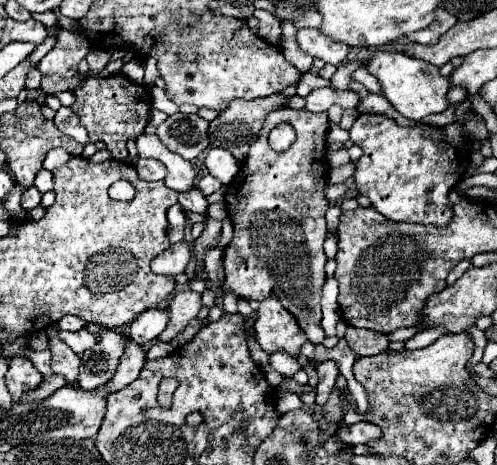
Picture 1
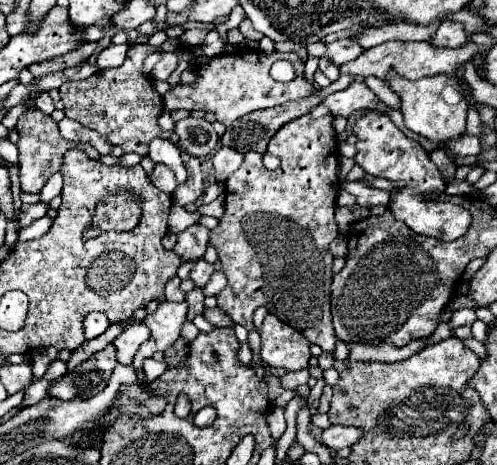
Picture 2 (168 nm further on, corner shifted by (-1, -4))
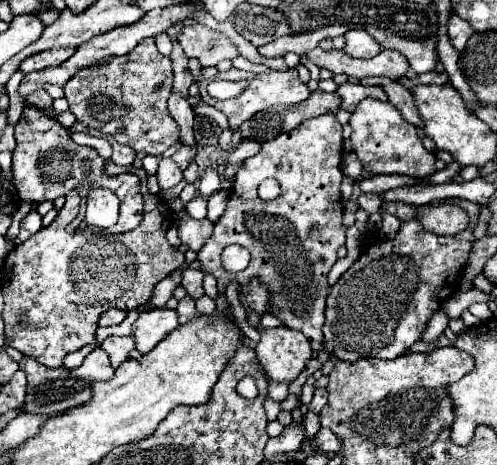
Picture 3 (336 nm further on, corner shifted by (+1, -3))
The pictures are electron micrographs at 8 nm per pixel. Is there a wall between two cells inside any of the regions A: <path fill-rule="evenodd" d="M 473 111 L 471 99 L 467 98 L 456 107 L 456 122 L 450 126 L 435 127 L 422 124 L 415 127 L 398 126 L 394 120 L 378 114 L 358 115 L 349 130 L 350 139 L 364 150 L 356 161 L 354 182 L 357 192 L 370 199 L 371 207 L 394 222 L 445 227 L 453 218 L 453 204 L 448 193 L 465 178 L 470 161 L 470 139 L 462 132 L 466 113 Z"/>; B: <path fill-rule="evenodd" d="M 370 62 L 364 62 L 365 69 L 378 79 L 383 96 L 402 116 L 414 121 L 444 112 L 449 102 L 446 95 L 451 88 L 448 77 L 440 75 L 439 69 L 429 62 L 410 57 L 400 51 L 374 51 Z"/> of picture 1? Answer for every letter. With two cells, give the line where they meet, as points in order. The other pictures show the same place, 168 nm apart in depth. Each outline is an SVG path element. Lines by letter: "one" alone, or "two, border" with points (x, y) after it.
A: one
B: one

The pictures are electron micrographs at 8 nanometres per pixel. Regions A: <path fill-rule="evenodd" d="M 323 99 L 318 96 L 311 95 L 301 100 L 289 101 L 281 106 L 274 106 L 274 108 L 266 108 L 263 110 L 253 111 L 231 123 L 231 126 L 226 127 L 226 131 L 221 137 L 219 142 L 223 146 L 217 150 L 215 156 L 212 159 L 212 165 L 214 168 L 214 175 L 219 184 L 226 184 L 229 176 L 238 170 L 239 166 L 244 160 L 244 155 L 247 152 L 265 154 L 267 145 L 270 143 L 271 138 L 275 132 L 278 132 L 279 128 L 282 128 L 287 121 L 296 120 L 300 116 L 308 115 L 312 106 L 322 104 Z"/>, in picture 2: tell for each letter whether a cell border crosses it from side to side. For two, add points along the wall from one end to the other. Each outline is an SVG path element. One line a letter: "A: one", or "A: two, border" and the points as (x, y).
A: two, border (223, 146), (232, 147), (244, 154)

